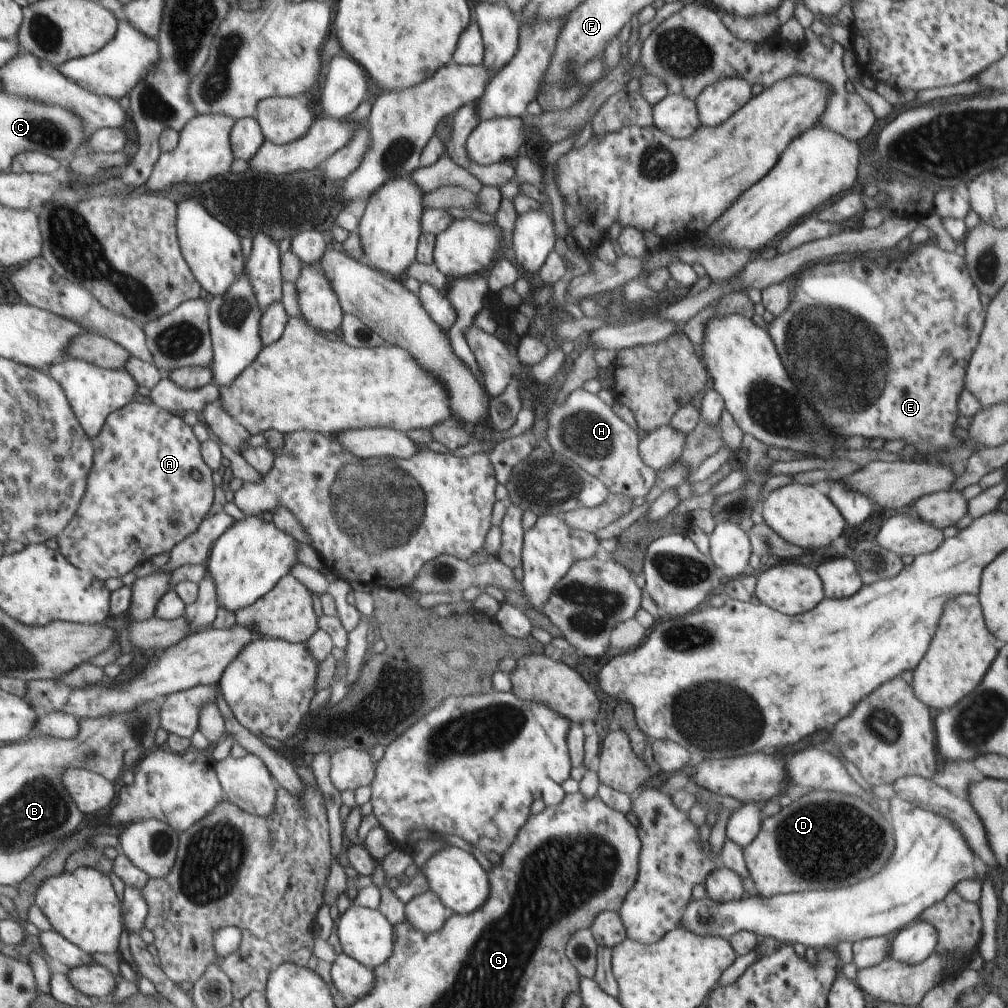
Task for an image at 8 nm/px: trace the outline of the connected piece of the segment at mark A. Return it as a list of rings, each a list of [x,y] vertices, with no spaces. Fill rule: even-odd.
[[[132,401],[110,413],[98,436],[91,438],[93,465],[87,489],[74,518],[57,536],[58,552],[80,570],[105,581],[121,578],[135,566],[155,554],[170,552],[190,536],[205,519],[212,506],[214,484],[212,470],[201,455],[201,444],[182,416],[164,410],[156,404]]]

